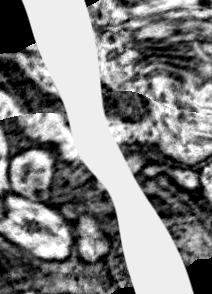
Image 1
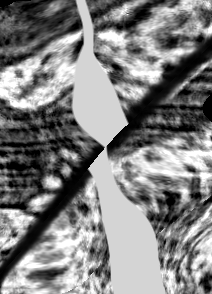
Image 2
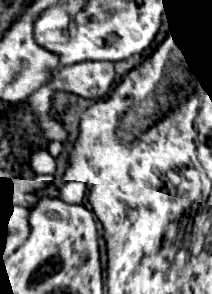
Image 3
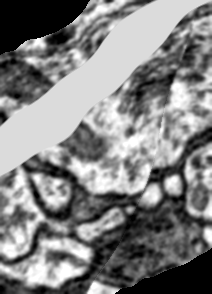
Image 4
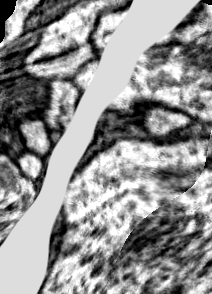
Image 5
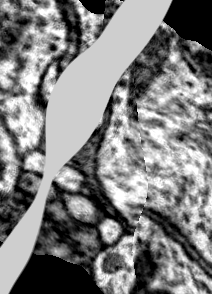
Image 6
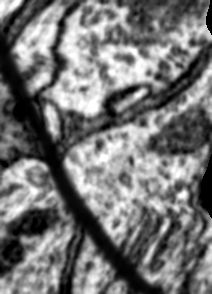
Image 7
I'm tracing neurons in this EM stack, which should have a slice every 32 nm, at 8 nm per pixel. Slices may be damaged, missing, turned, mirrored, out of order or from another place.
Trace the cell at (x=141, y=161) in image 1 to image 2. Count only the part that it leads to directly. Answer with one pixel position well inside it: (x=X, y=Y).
(x=67, y=154)

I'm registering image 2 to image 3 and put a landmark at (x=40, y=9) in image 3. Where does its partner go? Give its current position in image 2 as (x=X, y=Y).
(x=101, y=19)

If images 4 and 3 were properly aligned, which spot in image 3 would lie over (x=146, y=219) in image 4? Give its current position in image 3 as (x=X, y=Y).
(x=19, y=149)

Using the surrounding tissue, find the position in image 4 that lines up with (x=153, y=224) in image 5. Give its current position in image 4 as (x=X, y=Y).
(x=148, y=93)

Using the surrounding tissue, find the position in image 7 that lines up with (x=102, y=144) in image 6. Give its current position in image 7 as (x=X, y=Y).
(x=97, y=132)

